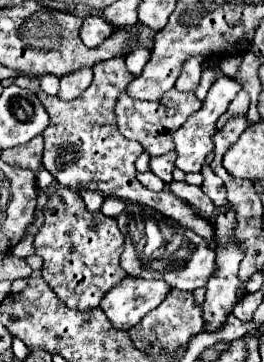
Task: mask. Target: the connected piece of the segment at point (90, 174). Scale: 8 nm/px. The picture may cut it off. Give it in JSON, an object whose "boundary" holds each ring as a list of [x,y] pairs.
{"boundary":[[[122,56],[110,58],[102,64],[94,66],[94,82],[92,86],[78,96],[76,100],[64,102],[56,96],[48,96],[40,92],[40,100],[50,114],[50,126],[42,132],[44,136],[44,168],[58,180],[60,186],[74,190],[96,190],[102,196],[114,196],[130,202],[138,202],[150,206],[164,214],[166,218],[176,220],[180,226],[192,230],[200,238],[214,248],[214,228],[210,220],[198,216],[184,200],[178,200],[172,192],[152,192],[136,180],[136,158],[144,152],[140,142],[130,142],[118,132],[114,120],[114,104],[120,92],[134,80],[136,76],[124,64]]]}

